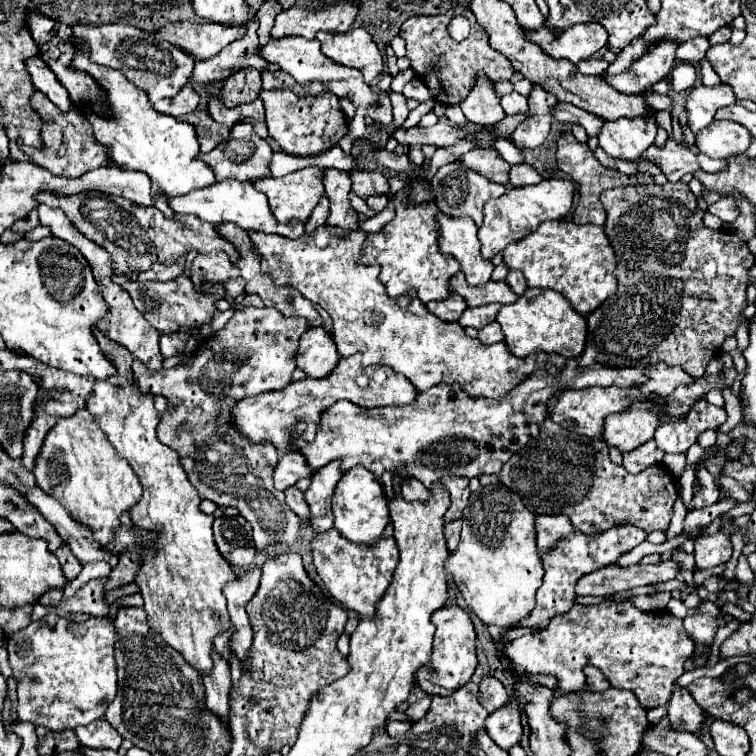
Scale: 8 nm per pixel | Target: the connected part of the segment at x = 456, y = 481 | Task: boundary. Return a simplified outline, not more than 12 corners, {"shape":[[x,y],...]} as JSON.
{"shape":[[441,478],[451,494],[445,522],[461,518],[471,494],[469,480]]}

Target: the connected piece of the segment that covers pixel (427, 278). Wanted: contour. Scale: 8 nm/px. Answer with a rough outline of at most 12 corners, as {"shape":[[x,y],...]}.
{"shape":[[435,202],[407,206],[367,236],[389,296],[445,300],[455,258],[439,252]]}

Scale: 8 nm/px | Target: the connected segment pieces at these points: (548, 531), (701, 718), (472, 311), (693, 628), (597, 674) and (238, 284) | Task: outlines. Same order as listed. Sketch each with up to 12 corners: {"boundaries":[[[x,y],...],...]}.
{"boundaries":[[[537,516],[537,550],[543,554],[575,528],[565,516]],[[687,688],[669,700],[673,730],[701,736],[707,714]],[[499,304],[467,308],[461,326],[483,328],[495,320]],[[687,616],[685,630],[697,650],[711,646],[717,618]],[[587,666],[585,676],[591,692],[605,692],[609,682],[601,670]],[[241,278],[229,280],[223,284],[225,292],[231,298],[243,294]]]}

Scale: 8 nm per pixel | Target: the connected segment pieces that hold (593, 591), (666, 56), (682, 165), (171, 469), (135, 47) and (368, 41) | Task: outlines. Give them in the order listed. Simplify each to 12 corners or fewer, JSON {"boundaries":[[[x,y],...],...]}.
{"boundaries":[[[675,560],[611,566],[577,582],[579,596],[611,596],[677,578]],[[655,42],[629,70],[601,78],[623,94],[669,76],[677,42]],[[649,146],[641,158],[659,166],[669,182],[687,172],[717,172],[727,166],[681,146]],[[93,334],[117,374],[87,410],[143,486],[133,524],[147,622],[199,672],[231,628],[217,552],[131,354]],[[75,24],[93,62],[151,104],[173,98],[195,58],[129,24]],[[363,28],[319,32],[321,52],[361,70],[371,84],[383,70],[381,52]]]}

